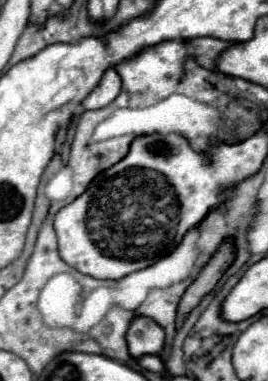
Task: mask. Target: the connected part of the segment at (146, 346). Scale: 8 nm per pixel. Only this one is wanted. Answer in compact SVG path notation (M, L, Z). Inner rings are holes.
M135 316L129 324L125 340L127 340L131 356L143 356L143 352L161 354L165 332L153 318Z

